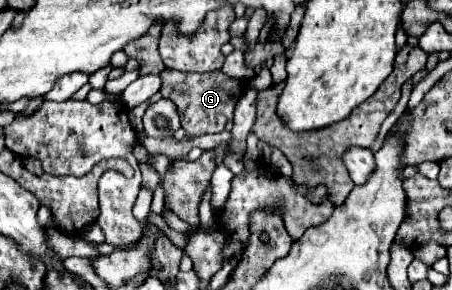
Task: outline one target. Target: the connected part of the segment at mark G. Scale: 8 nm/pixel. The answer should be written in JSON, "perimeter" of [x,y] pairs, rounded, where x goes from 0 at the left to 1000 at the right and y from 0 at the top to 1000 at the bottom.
{"perimeter":[[[363,238],[354,266],[358,266],[354,321],[363,341],[376,341],[389,355],[403,410],[403,438],[416,452],[420,472],[496,452],[500,424],[513,417],[513,383],[527,341],[544,314],[544,293],[535,272],[500,266],[491,238],[465,245],[465,252],[398,252],[389,238]]]}

